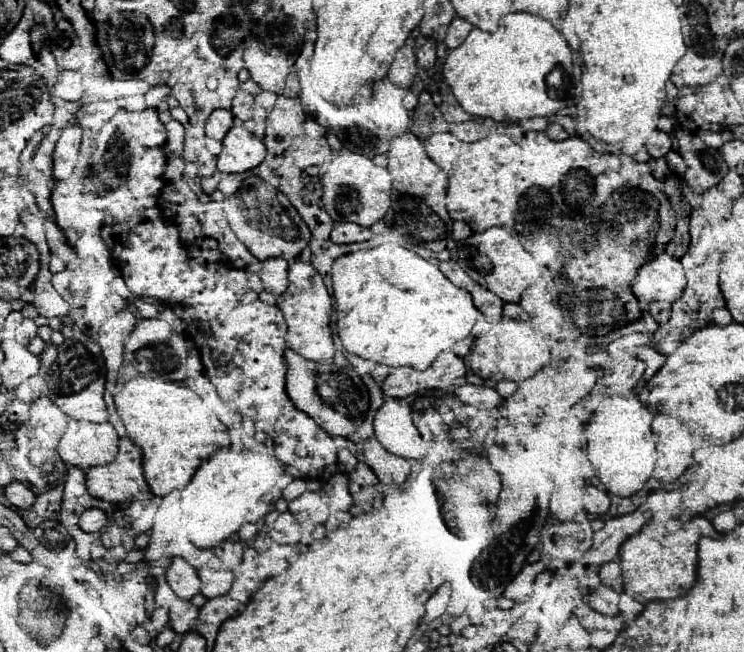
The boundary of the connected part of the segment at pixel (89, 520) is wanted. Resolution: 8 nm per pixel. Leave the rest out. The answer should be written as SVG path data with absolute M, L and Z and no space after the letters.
M85 508L79 516L79 528L85 532L99 532L105 524L105 512L101 508Z

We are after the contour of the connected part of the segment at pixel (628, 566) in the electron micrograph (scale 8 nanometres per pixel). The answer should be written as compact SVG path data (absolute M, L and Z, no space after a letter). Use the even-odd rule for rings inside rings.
M679 516L669 518L665 524L647 522L641 532L627 536L621 542L617 560L623 570L623 592L633 596L643 596L647 602L651 600L670 600L680 596L681 592L691 588L697 566L697 542L703 536L717 534L711 522L703 516L689 516L689 520L681 520ZM675 536L675 544L665 542L665 538Z

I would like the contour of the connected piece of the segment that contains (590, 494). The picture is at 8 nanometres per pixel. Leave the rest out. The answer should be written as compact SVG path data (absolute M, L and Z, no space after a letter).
M589 484L585 490L585 510L589 514L605 514L609 510L609 496L601 488Z

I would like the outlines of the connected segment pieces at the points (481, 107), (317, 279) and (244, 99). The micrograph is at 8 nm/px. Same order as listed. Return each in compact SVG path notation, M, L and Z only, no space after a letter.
M509 12L501 18L497 32L483 32L473 28L461 46L451 50L445 60L445 80L453 88L455 100L463 106L463 110L489 116L498 123L509 120L511 123L523 122L533 116L551 116L559 108L563 108L563 90L565 90L565 106L575 88L575 80L571 74L573 54L565 38L553 24L545 18L533 16L529 12Z
M291 260L287 268L287 290L281 292L281 296L275 296L273 304L285 324L287 324L287 334L285 334L285 344L293 352L315 360L315 362L329 362L335 354L335 344L329 336L329 308L331 300L327 294L327 288L321 280L321 276L313 270L309 262L303 260Z
M239 90L233 98L233 104L231 104L231 112L233 116L239 120L239 122L245 122L251 118L251 110L253 110L253 96Z

